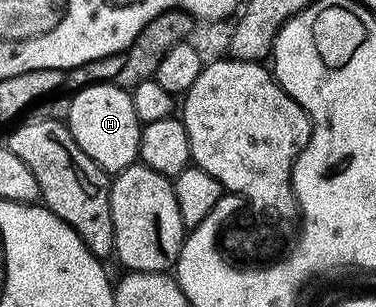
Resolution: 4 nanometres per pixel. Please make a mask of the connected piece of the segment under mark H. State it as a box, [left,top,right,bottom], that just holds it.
[65,83,141,174]

